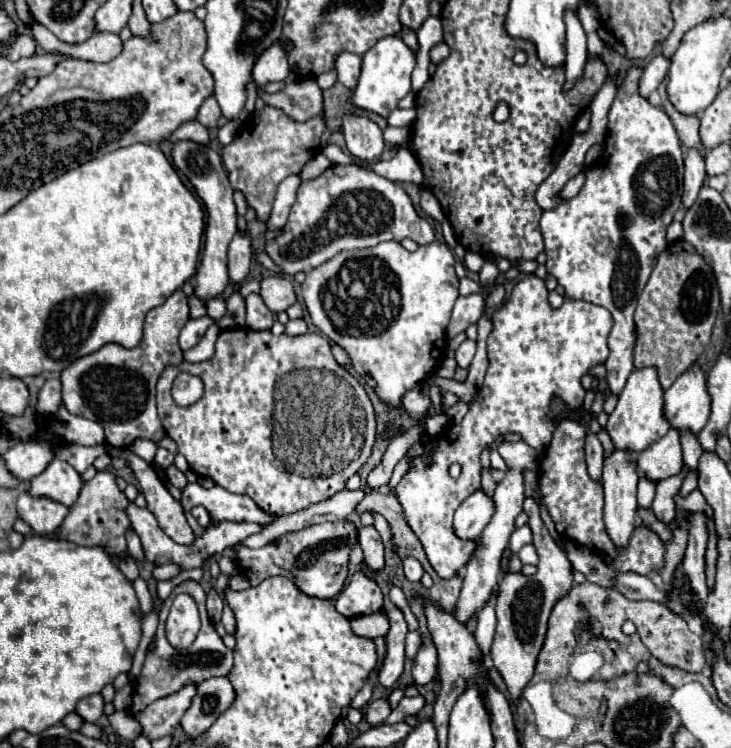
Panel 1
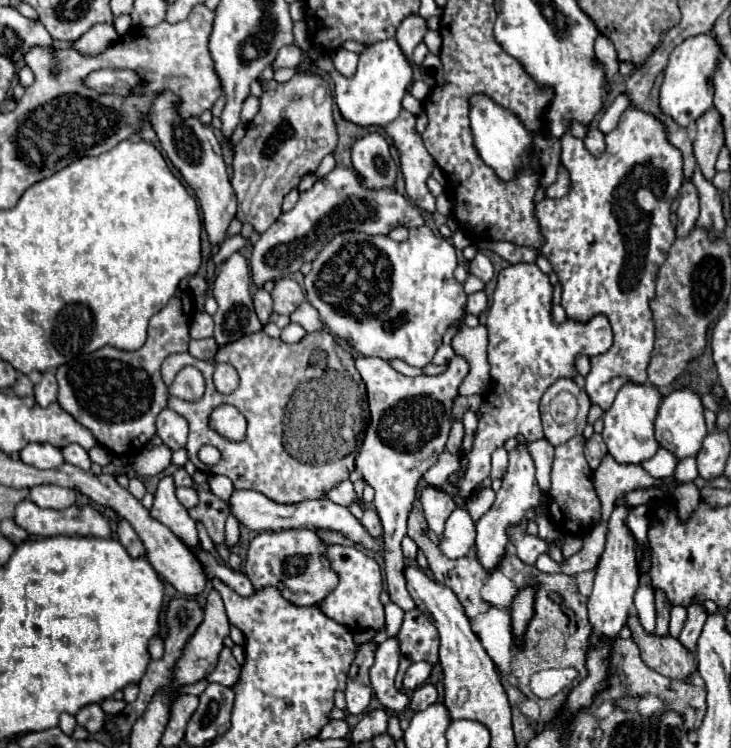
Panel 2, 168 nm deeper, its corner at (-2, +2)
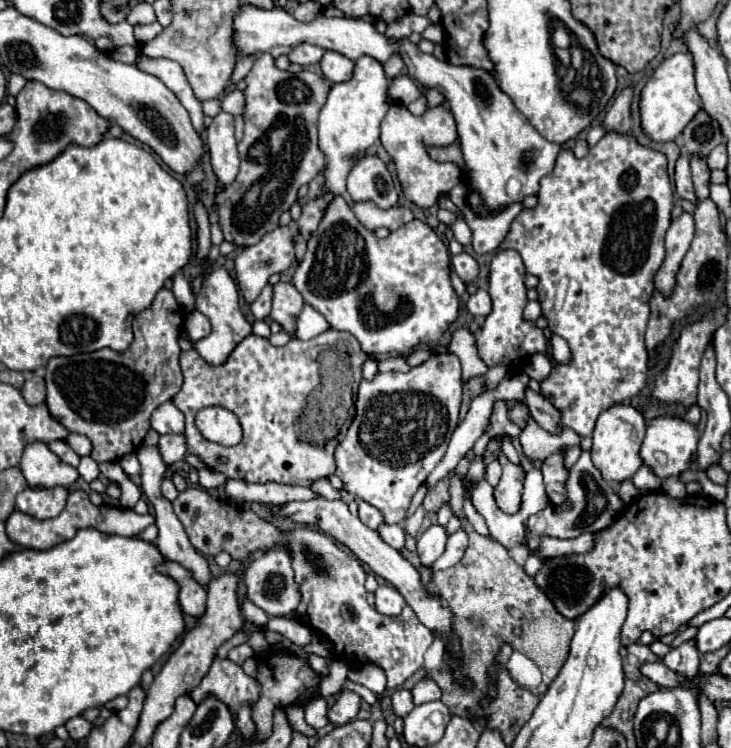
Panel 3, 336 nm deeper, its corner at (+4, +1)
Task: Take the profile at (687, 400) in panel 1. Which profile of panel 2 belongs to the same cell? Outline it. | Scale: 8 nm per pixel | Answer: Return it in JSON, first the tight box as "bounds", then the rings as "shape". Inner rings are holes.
{"bounds":[654,390,708,460],"shape":[[[678,390],[666,396],[660,404],[660,410],[654,422],[654,430],[656,430],[658,446],[664,446],[668,452],[672,452],[676,460],[696,456],[704,436],[708,434],[706,424],[704,424],[704,406],[700,402],[700,396],[692,390]]]}

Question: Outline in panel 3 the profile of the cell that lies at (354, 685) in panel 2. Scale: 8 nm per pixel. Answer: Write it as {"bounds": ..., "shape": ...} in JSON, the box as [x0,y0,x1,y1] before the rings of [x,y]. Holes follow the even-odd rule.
{"bounds":[328,689,362,725],"shape":[[[342,689],[342,693],[338,695],[338,701],[328,711],[328,719],[336,725],[344,725],[344,723],[356,719],[358,709],[360,709],[360,701],[362,701],[362,697],[358,693]]]}

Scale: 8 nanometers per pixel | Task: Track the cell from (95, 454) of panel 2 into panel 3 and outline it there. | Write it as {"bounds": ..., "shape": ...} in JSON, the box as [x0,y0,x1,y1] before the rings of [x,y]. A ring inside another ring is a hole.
{"bounds":[66,433,92,457],"shape":[[[70,433],[68,435],[68,439],[66,439],[66,443],[80,455],[80,457],[84,457],[84,455],[90,455],[90,449],[92,449],[92,443],[88,441],[88,437],[84,437],[84,435],[76,435],[76,433]]]}

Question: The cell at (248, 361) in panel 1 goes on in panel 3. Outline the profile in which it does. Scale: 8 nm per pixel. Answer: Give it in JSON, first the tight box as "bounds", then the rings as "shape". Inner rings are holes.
{"bounds":[172,329,366,487],"shape":[[[328,329],[310,341],[292,339],[284,347],[274,347],[264,337],[248,335],[236,345],[226,363],[218,367],[202,361],[194,349],[184,351],[180,355],[184,385],[172,403],[186,417],[188,453],[202,457],[204,465],[212,471],[220,471],[230,479],[240,479],[246,483],[274,481],[310,487],[314,481],[328,479],[336,469],[334,449],[340,445],[348,429],[346,425],[354,405],[352,387],[356,389],[362,379],[364,361],[366,355],[362,353],[358,341],[352,335],[340,333],[336,329]],[[338,343],[346,343],[350,351],[342,351]],[[320,359],[330,361],[330,373],[322,369]],[[318,367],[322,369],[322,381]],[[316,385],[318,389],[314,389]],[[312,389],[314,393],[310,393]],[[308,395],[310,401],[306,401]],[[208,405],[220,405],[238,415],[244,431],[244,437],[238,445],[222,447],[198,433],[194,427],[194,415],[198,409]],[[304,405],[306,413],[302,413]],[[218,457],[226,457],[228,463],[220,465]]]}

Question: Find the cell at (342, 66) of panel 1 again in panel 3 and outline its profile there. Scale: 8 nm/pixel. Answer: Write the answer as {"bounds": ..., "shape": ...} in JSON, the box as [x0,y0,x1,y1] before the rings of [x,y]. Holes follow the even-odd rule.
{"bounds":[320,51,354,83],"shape":[[[326,51],[322,61],[320,61],[320,67],[322,67],[322,73],[328,81],[342,83],[342,81],[348,81],[352,77],[354,63],[348,57],[342,57],[342,53]]]}

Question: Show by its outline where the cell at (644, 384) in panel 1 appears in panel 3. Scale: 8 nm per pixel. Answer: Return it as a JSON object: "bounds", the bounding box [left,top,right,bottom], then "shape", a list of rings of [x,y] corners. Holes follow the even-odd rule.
{"bounds":[592,403,646,483],"shape":[[[630,403],[612,405],[610,409],[600,413],[592,435],[592,461],[600,469],[606,481],[622,483],[642,467],[644,461],[640,457],[640,447],[642,447],[644,431],[646,431],[644,415]]]}

